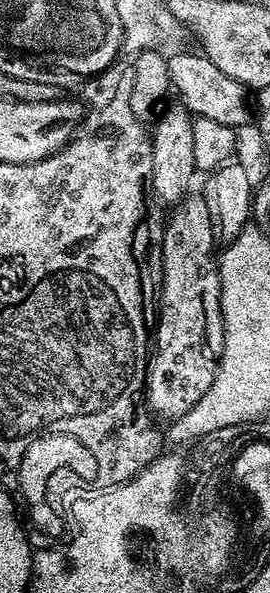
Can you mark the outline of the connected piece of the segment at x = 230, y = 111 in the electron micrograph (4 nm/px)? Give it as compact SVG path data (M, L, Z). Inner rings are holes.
M176 55L168 59L170 69L171 90L175 98L193 116L210 121L218 121L218 125L226 125L233 129L241 129L248 123L249 92L234 77L226 77L218 65L208 60L207 55Z

